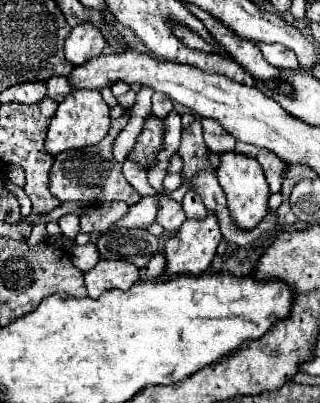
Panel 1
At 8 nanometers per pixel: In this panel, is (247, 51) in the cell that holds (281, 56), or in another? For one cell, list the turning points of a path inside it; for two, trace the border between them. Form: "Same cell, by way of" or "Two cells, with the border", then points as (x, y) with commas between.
Two cells, with the border (256, 43), (264, 58), (272, 66), (279, 69)

